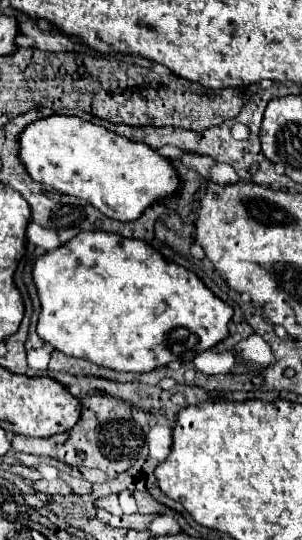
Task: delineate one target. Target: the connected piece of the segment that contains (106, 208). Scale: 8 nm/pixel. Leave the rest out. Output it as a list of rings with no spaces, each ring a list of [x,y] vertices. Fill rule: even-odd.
[[[47,116],[19,134],[19,160],[39,184],[83,198],[113,220],[137,220],[143,210],[179,188],[169,160],[143,142],[133,142],[77,116]]]

